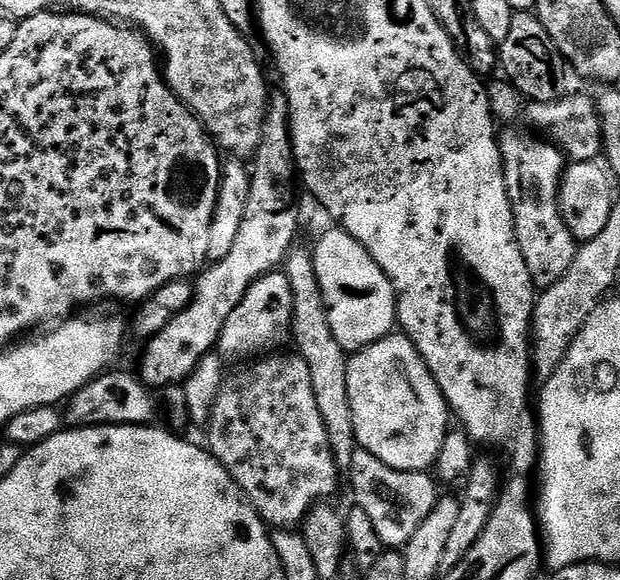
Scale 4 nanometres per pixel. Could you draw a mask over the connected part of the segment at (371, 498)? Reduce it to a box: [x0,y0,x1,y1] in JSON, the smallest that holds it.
[348,449,440,549]

